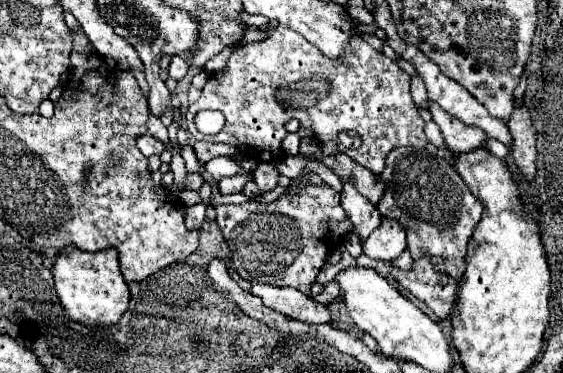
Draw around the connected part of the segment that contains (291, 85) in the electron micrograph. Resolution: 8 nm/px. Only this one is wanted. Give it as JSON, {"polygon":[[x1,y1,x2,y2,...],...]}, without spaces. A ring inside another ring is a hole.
{"polygon":[[278,25,268,39,246,43,234,51,230,63,208,79,202,97,190,103,186,111,188,131,196,141,228,143,244,157,252,153,258,161,270,163,282,155,280,143,286,135,284,123,288,119,296,119,300,127,312,129,320,143,336,141,340,131,356,131,362,145,358,149,338,145,338,149,374,173,384,171,386,155,392,149,406,145,422,149,428,143,424,121,410,95,410,77,384,53,364,43,360,35,352,37,344,59,328,59,302,35],[204,109,224,113,226,123,218,135,202,135,196,129,194,117]]}

